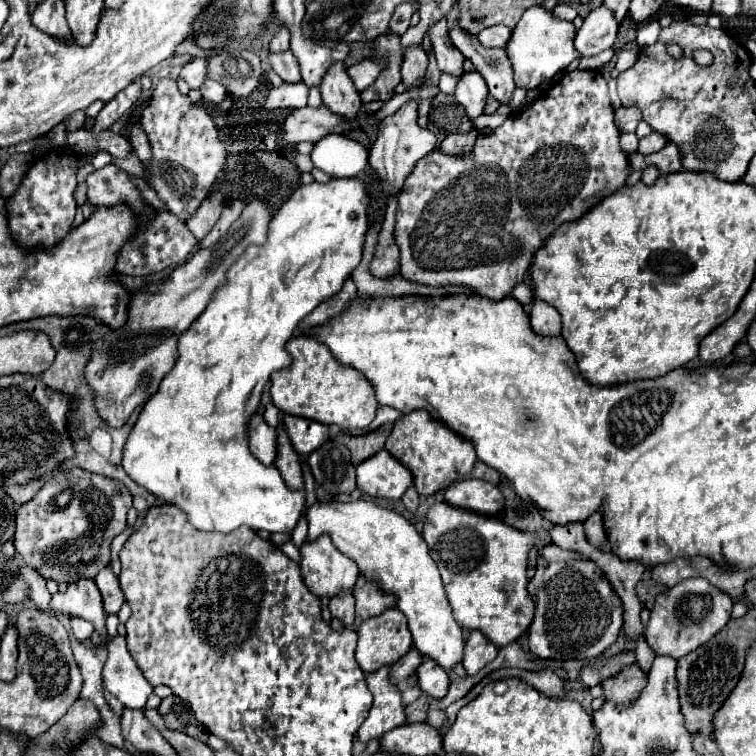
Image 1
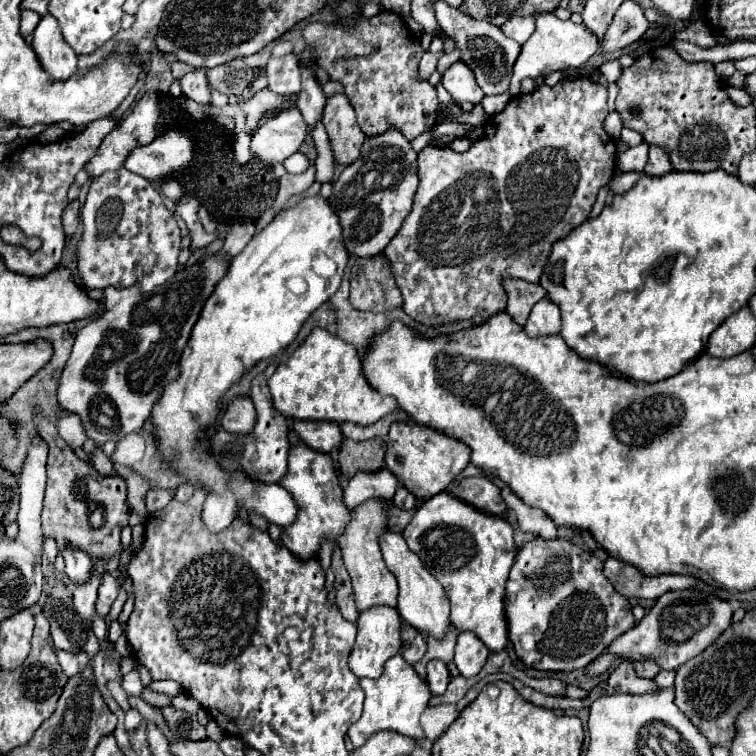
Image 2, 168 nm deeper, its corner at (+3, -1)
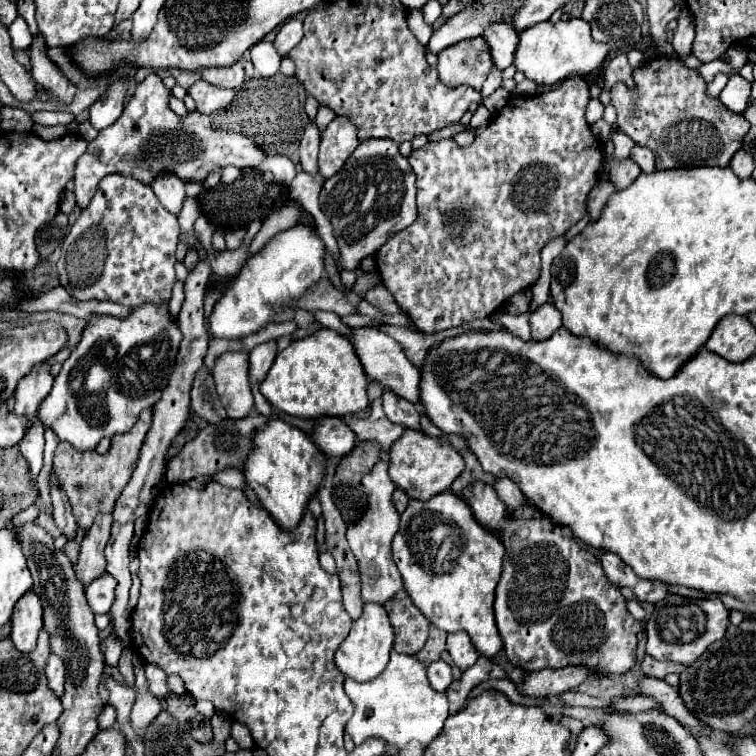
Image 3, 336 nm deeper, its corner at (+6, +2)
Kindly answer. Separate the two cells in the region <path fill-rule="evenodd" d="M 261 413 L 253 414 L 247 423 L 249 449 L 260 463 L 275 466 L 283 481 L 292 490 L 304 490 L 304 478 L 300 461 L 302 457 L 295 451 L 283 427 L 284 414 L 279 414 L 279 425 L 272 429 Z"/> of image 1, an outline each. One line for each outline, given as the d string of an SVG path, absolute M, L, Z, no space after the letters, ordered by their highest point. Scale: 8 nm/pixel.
M256 412L248 419L247 442L253 457L263 465L273 466L277 451L276 430L263 418L261 413Z
M279 414L279 425L276 429L277 451L273 466L282 475L283 481L292 490L304 490L304 478L300 461L302 457L295 451L289 440L286 428L283 427L284 414Z

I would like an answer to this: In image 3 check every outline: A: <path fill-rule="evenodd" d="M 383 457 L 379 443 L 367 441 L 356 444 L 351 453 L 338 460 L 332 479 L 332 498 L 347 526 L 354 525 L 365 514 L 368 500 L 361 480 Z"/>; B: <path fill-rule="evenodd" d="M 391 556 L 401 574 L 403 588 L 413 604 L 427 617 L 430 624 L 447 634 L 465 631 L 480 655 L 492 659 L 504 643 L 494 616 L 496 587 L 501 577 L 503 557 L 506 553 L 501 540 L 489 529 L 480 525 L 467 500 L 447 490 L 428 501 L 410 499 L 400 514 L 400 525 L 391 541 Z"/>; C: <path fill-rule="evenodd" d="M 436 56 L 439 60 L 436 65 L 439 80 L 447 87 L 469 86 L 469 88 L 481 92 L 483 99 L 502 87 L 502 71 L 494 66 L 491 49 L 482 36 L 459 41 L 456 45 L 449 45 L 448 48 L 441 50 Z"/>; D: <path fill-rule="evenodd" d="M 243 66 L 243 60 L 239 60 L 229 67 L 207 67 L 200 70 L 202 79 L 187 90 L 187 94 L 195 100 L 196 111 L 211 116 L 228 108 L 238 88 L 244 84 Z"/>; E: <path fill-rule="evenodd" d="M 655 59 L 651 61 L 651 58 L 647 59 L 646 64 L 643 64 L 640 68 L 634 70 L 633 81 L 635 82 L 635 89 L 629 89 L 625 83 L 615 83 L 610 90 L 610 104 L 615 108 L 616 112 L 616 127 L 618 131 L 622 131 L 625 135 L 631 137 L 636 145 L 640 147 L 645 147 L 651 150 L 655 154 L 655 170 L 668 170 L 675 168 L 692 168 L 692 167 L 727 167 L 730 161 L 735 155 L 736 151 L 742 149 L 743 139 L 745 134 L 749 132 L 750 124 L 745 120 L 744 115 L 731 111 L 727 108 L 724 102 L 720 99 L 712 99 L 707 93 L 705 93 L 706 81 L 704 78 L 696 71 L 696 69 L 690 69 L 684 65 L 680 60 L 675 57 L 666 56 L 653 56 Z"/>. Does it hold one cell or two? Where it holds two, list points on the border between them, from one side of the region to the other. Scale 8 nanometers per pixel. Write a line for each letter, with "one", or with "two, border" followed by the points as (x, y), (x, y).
A: one
B: one
C: two, border (493, 65), (483, 81), (480, 88), (481, 91)
D: two, border (201, 79), (214, 86), (229, 87), (236, 90)
E: one

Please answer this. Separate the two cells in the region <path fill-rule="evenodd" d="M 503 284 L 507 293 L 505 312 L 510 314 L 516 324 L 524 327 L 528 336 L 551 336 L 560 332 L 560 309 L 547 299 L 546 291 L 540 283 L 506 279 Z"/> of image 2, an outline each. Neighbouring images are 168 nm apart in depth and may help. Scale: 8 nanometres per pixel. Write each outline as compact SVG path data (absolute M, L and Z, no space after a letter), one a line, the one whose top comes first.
M506 279L503 283L507 293L505 312L516 324L525 326L532 307L547 297L540 283L527 282L524 279Z
M544 297L534 304L523 327L526 334L532 338L556 335L561 329L560 309L554 302Z

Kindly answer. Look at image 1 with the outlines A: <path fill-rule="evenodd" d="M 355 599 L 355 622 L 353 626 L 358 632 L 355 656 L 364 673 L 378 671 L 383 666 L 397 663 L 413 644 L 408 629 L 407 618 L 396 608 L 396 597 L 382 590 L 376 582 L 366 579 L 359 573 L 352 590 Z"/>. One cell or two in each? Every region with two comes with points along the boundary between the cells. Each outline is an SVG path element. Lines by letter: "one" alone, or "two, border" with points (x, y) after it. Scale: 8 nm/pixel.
A: two, border (395, 608), (385, 609), (363, 620), (356, 630)

